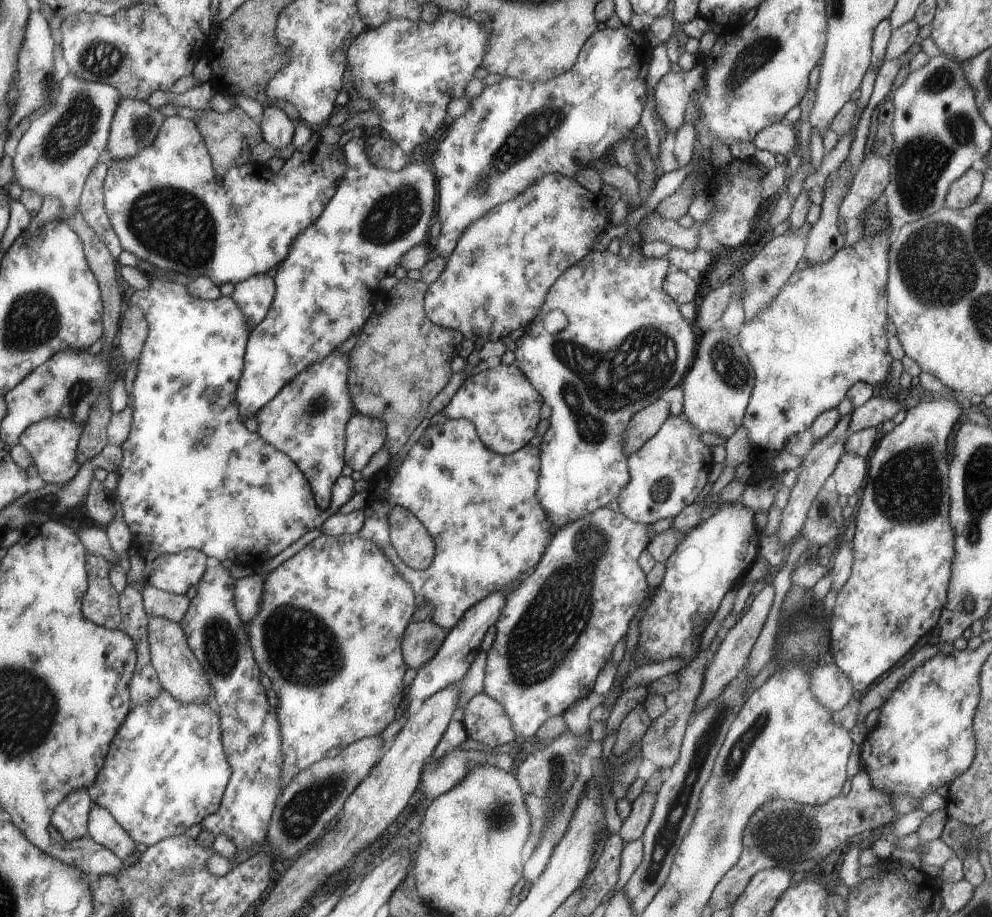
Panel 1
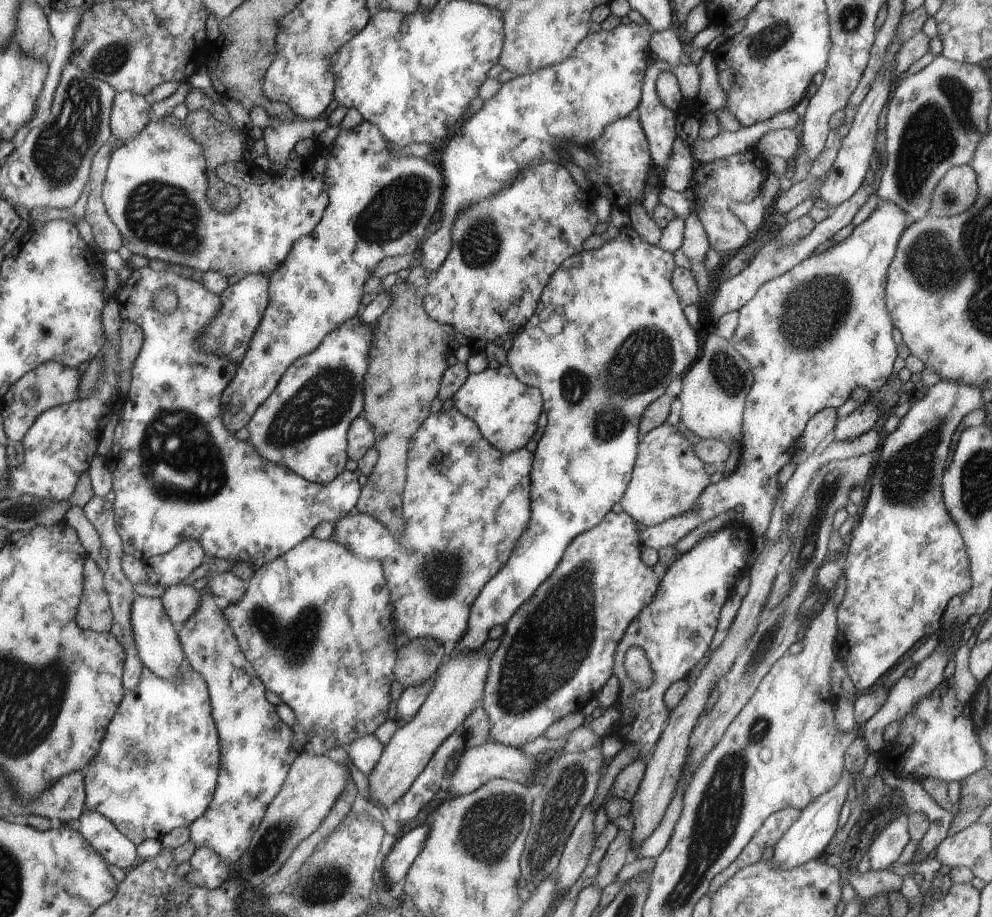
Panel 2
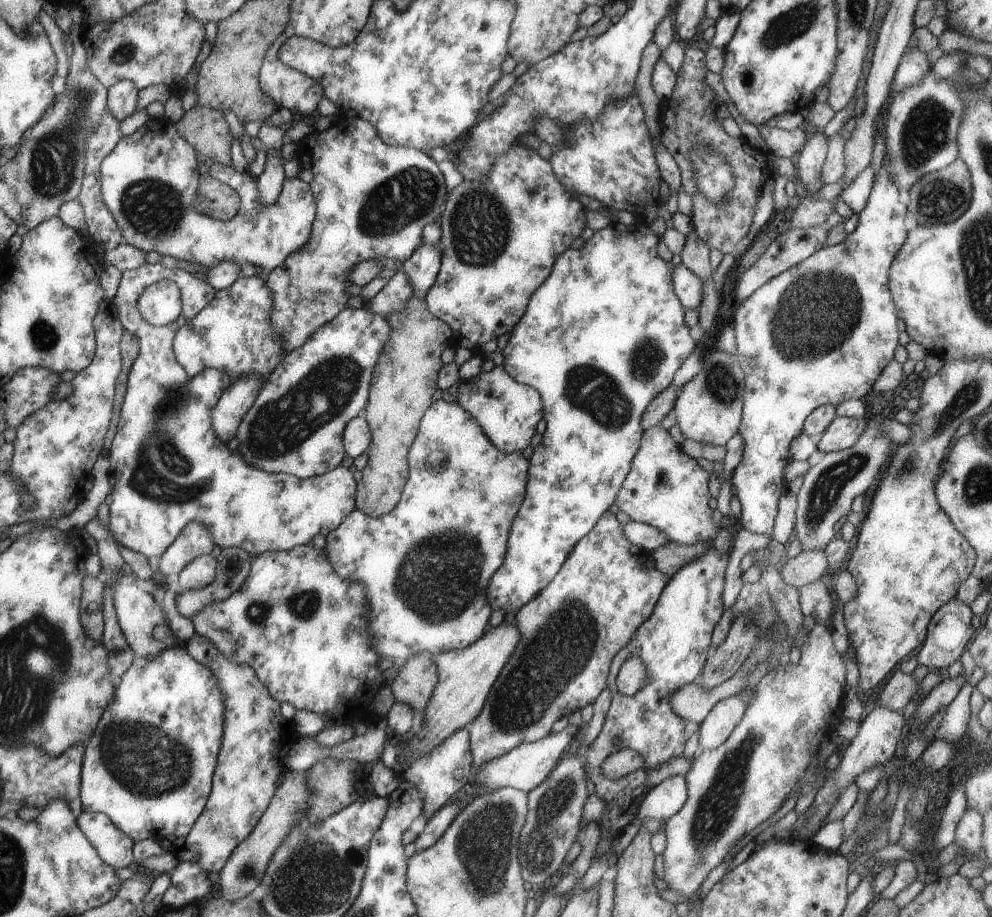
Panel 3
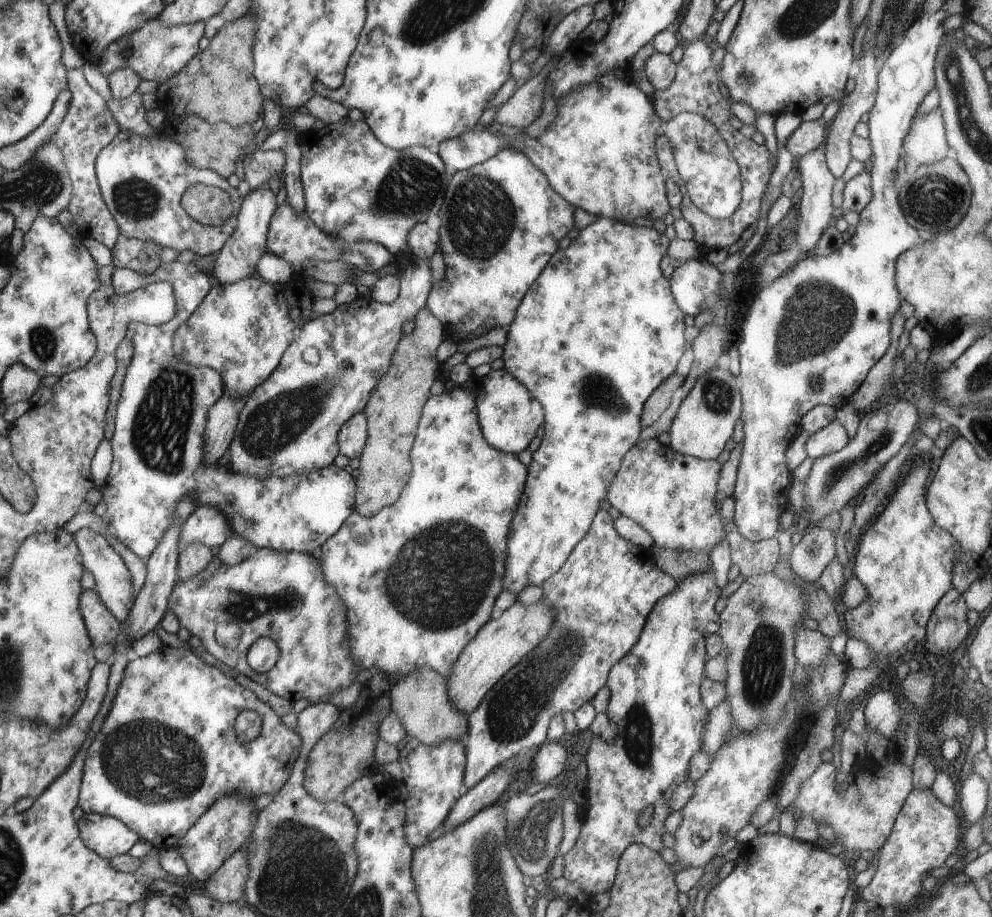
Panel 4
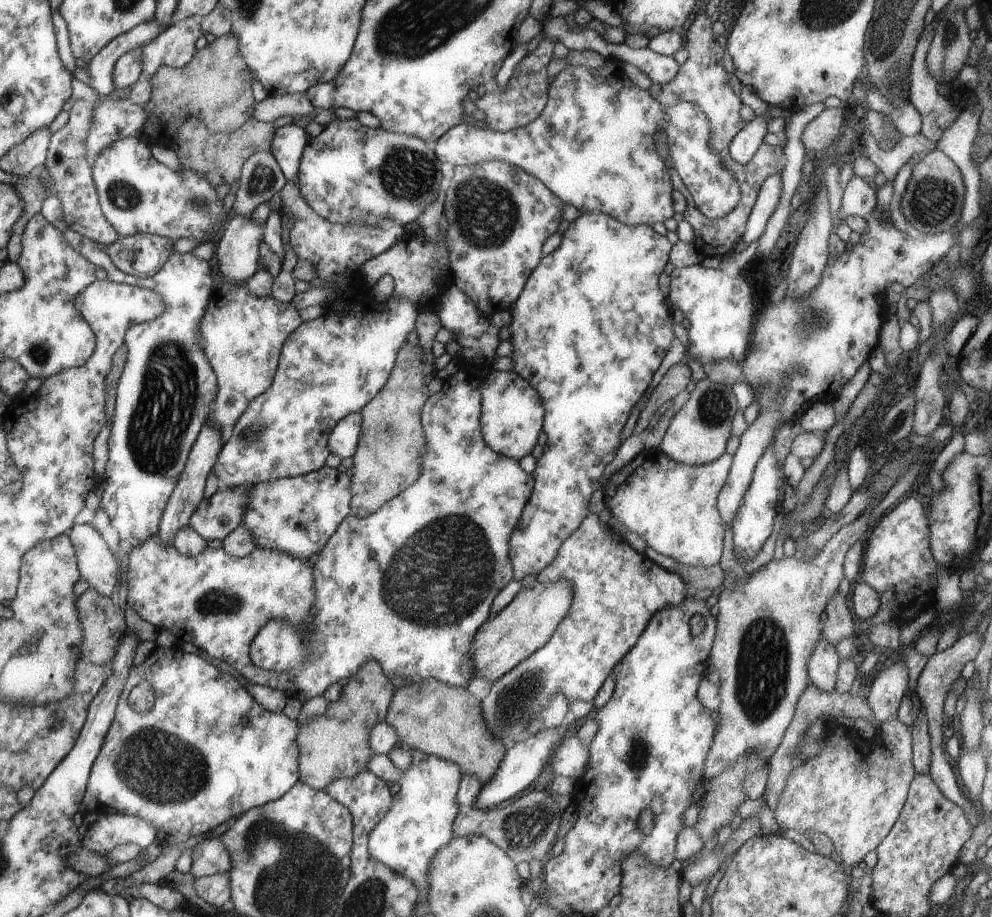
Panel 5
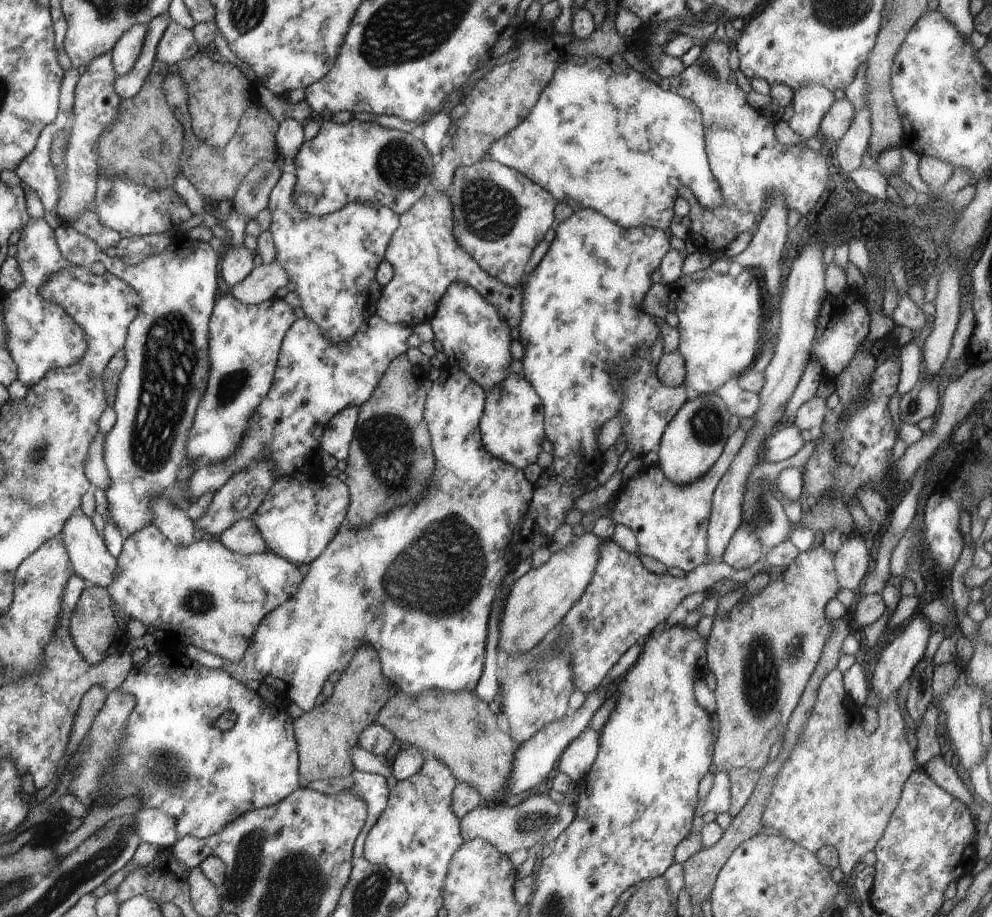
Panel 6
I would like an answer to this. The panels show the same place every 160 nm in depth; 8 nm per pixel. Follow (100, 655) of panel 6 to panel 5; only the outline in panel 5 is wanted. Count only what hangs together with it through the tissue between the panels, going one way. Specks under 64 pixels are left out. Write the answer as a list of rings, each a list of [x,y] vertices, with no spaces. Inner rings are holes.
[[[89,588],[77,597],[77,611],[80,613],[81,625],[85,632],[82,643],[81,658],[95,665],[109,665],[117,652],[122,634],[126,632],[126,620],[120,607],[112,598],[104,598],[97,589]]]

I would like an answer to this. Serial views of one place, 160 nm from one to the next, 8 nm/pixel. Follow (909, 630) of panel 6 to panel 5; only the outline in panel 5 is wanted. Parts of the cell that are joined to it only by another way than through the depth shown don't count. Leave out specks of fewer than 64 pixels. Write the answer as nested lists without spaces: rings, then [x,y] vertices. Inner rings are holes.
[[[896,656],[893,666],[879,672],[867,697],[876,720],[886,722],[897,717],[900,700],[908,691],[908,669],[904,659]]]

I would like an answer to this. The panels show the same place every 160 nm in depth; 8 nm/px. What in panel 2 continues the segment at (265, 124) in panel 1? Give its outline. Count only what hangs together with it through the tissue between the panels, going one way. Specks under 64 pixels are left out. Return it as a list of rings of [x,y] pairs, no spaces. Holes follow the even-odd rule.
[[[328,116],[306,120],[296,118],[292,122],[283,122],[276,117],[270,117],[268,126],[261,129],[267,156],[272,163],[272,174],[283,174],[289,159],[289,154],[296,143],[304,138],[316,139],[316,137],[330,127]]]

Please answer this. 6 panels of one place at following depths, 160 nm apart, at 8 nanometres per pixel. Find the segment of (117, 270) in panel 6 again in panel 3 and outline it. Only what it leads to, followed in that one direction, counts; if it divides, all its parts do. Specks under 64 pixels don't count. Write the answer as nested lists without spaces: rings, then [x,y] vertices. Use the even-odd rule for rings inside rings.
[[[145,262],[137,269],[122,273],[116,296],[112,300],[122,326],[137,336],[140,354],[129,372],[121,417],[107,454],[111,464],[108,481],[112,493],[108,528],[117,543],[144,554],[148,559],[164,555],[182,530],[193,522],[210,529],[214,542],[220,548],[242,549],[259,557],[267,552],[287,551],[308,544],[316,534],[326,536],[340,527],[354,510],[356,480],[347,467],[340,465],[323,475],[304,480],[288,473],[266,472],[250,465],[233,444],[223,443],[217,435],[213,428],[213,408],[217,406],[225,388],[229,387],[232,377],[222,369],[206,369],[196,376],[190,376],[173,351],[177,331],[212,302],[215,291],[213,285],[198,280],[184,269],[168,269],[160,262],[154,265]],[[162,279],[174,281],[181,288],[184,310],[178,320],[158,326],[150,324],[141,316],[137,302],[151,284]]]

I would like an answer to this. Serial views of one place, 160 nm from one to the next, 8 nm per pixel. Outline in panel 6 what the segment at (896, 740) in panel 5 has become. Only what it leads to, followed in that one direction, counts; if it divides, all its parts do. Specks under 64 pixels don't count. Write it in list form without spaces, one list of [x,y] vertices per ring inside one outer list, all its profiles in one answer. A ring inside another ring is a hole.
[[[837,668],[831,670],[820,683],[815,707],[807,718],[799,741],[787,753],[787,760],[775,778],[763,812],[763,826],[780,830],[782,836],[813,853],[826,844],[834,846],[839,852],[839,865],[845,874],[850,873],[867,852],[874,850],[897,807],[904,783],[921,767],[915,750],[906,739],[906,720],[898,706],[898,693],[880,701],[877,708],[878,728],[873,733],[866,732],[860,725],[859,708],[852,704],[844,688],[843,672]]]

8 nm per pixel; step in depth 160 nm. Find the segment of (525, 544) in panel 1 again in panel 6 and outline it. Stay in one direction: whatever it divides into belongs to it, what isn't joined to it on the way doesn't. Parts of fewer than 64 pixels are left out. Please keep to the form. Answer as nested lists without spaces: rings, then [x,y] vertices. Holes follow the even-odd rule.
[[[445,366],[442,371],[433,373],[430,386],[430,404],[426,404],[426,420],[430,420],[429,432],[434,432],[433,455],[438,456],[438,472],[433,472],[432,482],[430,482],[429,491],[426,491],[426,496],[419,501],[406,503],[390,510],[389,514],[380,516],[378,520],[367,524],[365,527],[354,528],[350,524],[342,525],[325,551],[309,564],[310,569],[298,592],[261,620],[245,655],[236,662],[223,662],[222,666],[226,672],[230,673],[231,677],[237,677],[243,683],[252,682],[252,680],[258,680],[262,683],[266,680],[266,676],[273,676],[278,680],[282,679],[282,682],[287,684],[292,700],[304,712],[308,712],[316,707],[316,698],[320,696],[322,686],[326,684],[328,676],[332,672],[344,671],[352,662],[353,656],[357,654],[357,650],[362,645],[370,645],[379,654],[382,671],[397,691],[416,696],[426,689],[452,692],[473,692],[475,690],[474,686],[479,681],[478,678],[480,678],[482,666],[484,666],[488,608],[490,608],[502,580],[508,576],[508,572],[512,568],[512,544],[516,544],[522,537],[520,526],[525,520],[532,502],[533,492],[536,490],[536,485],[525,478],[522,469],[494,457],[485,448],[480,429],[481,416],[485,414],[485,391],[481,385],[474,382],[473,377],[468,376],[459,366]],[[504,552],[506,554],[510,552],[510,560],[508,560],[508,556],[504,560]],[[428,582],[430,582],[430,592],[424,592]],[[300,697],[303,698],[304,702],[297,701],[300,700]]]

